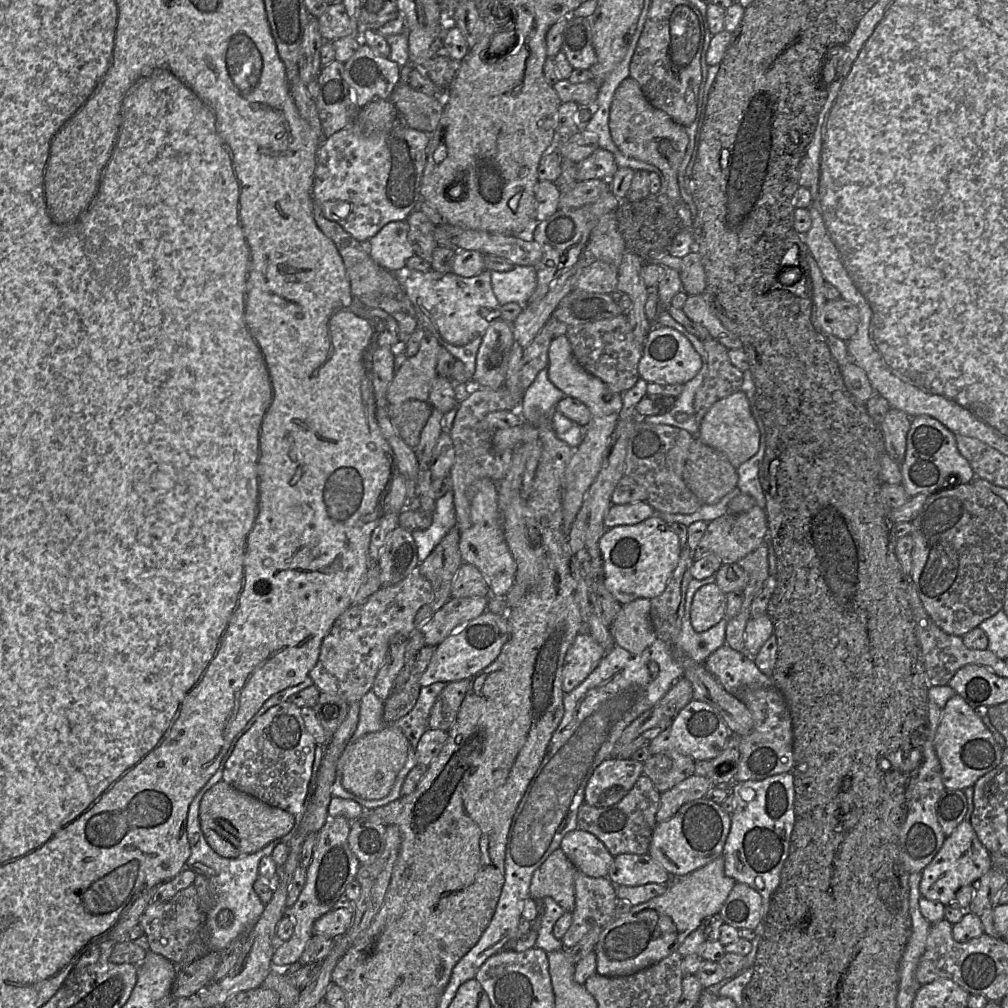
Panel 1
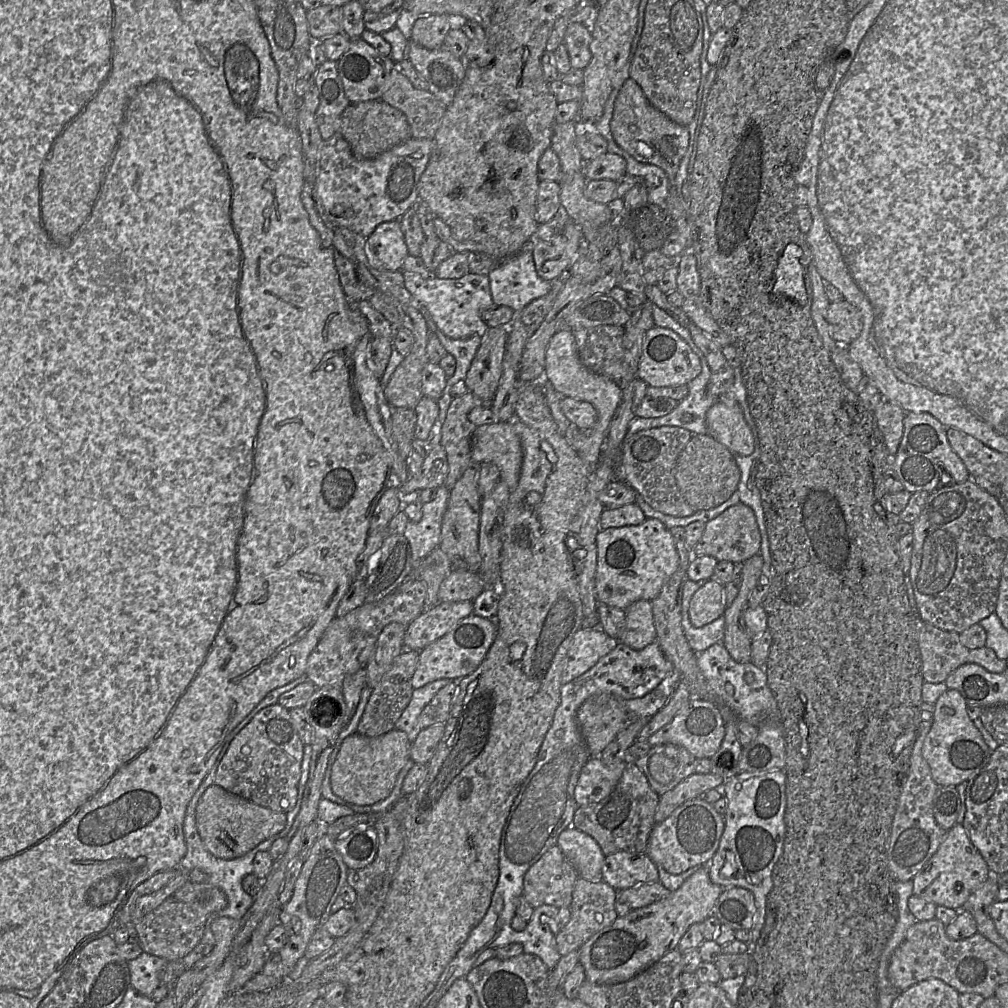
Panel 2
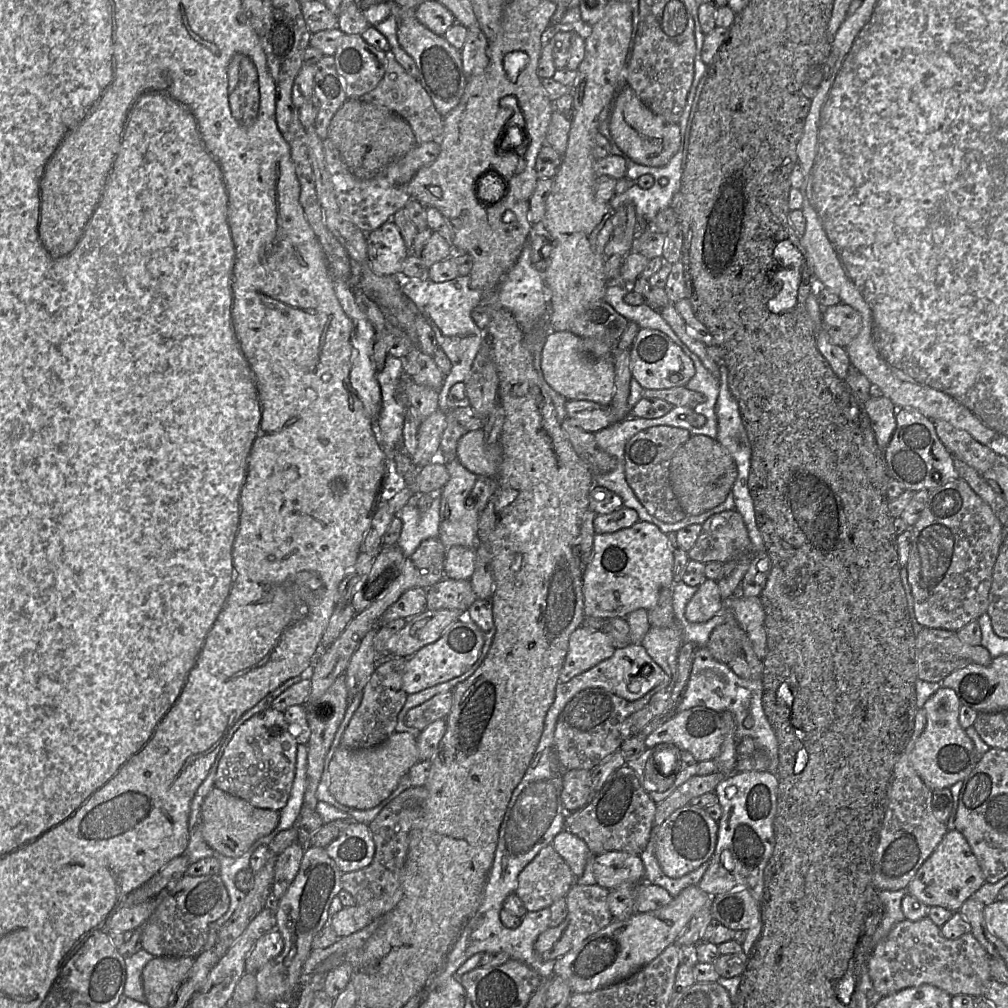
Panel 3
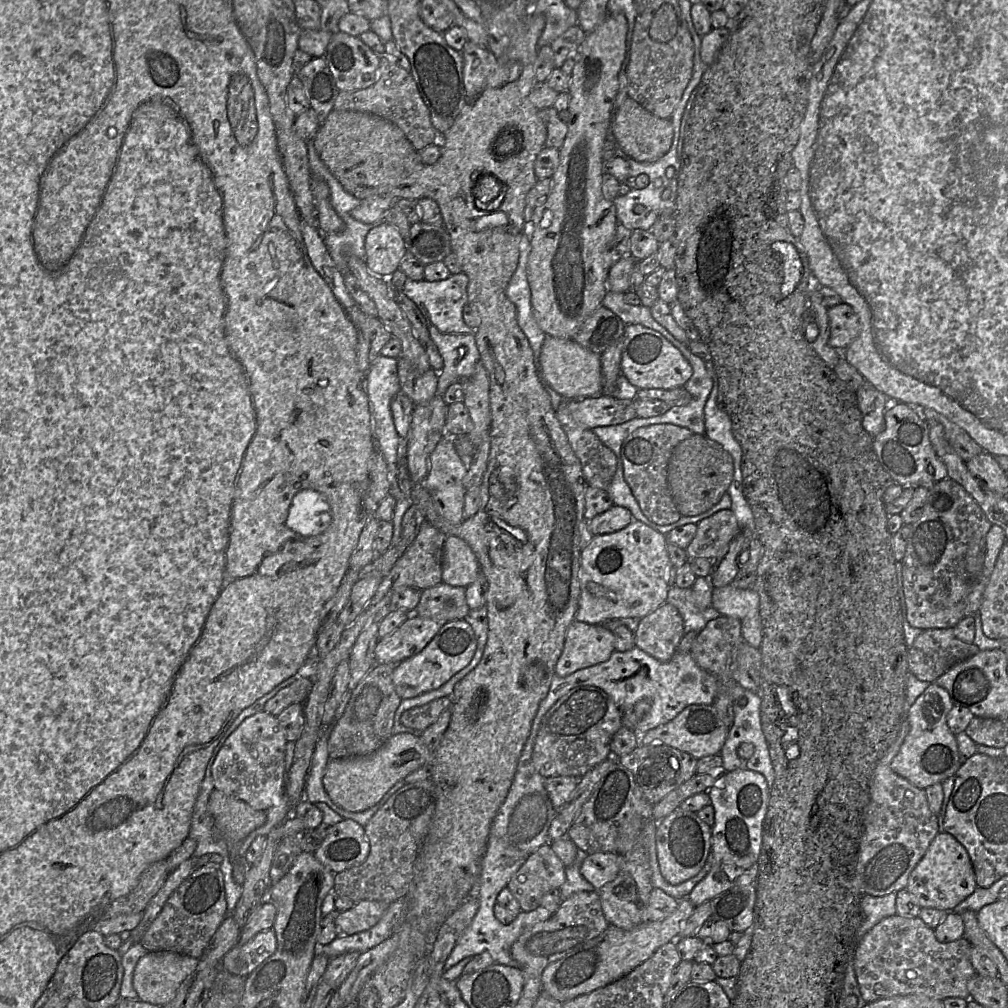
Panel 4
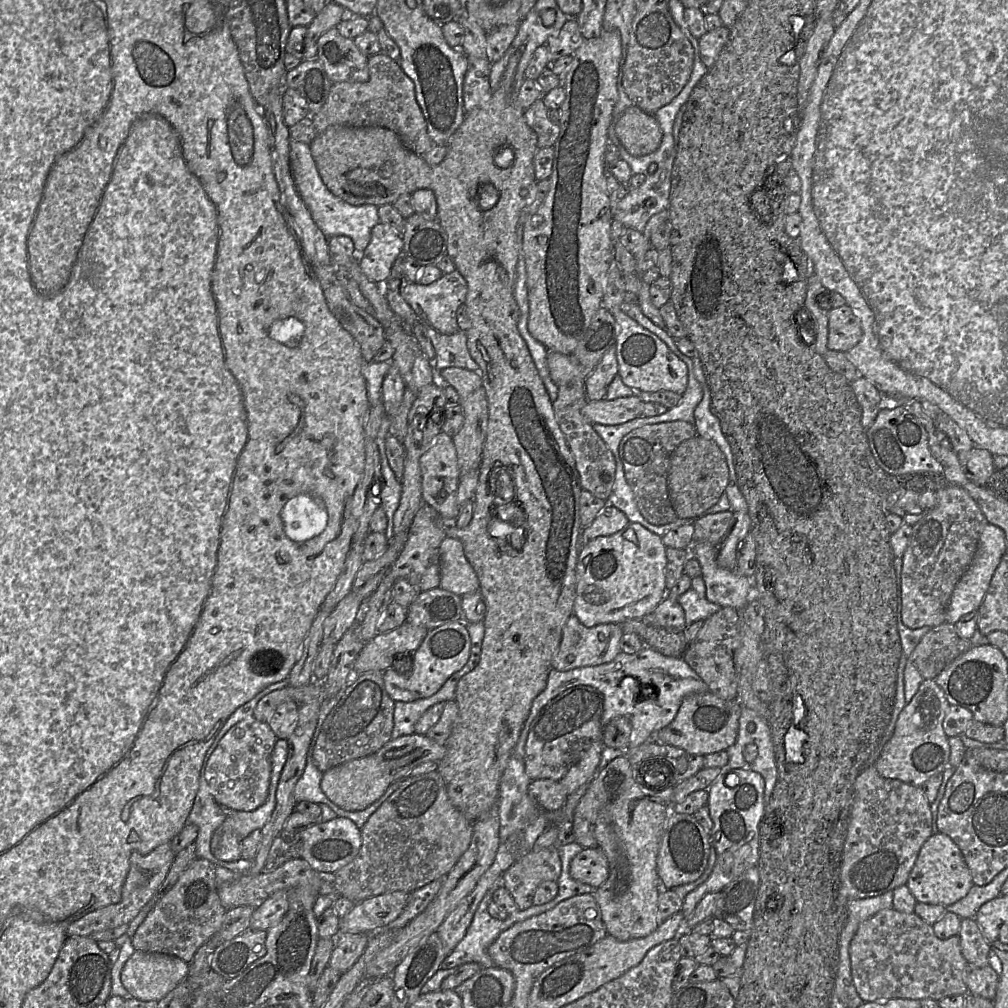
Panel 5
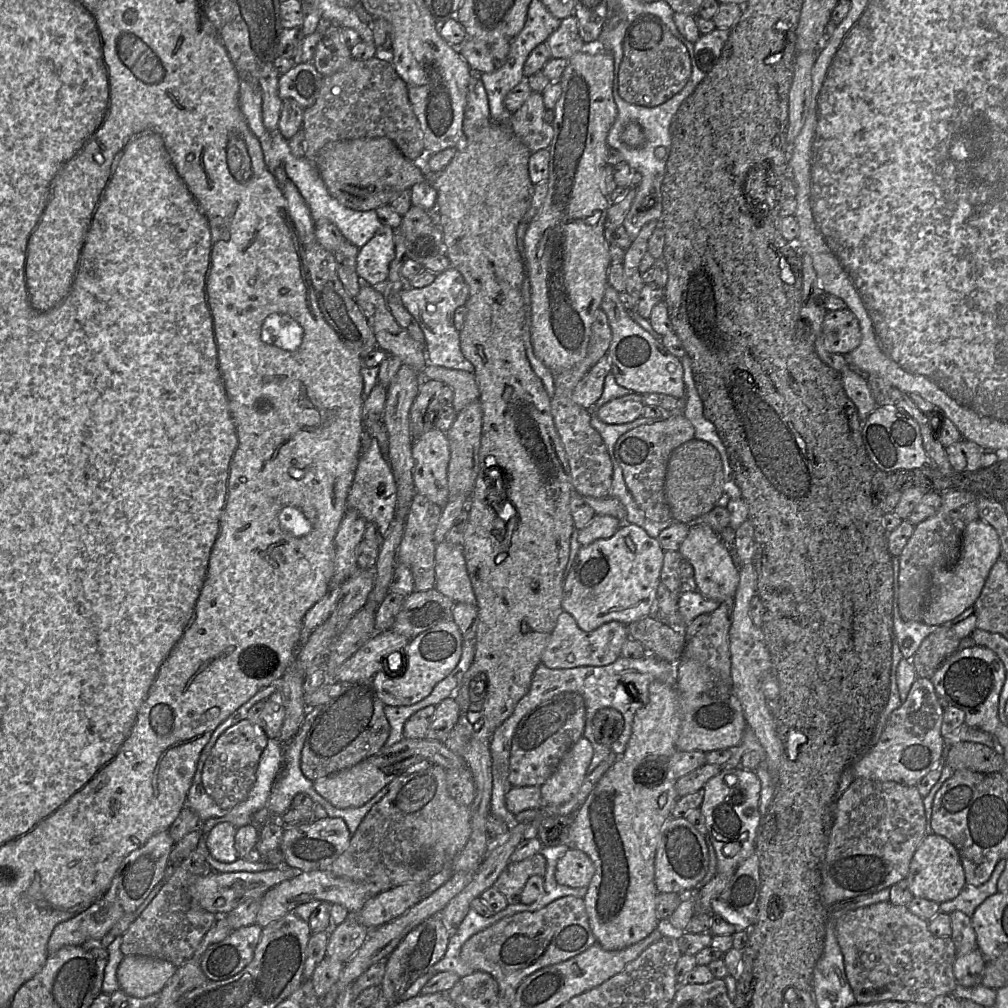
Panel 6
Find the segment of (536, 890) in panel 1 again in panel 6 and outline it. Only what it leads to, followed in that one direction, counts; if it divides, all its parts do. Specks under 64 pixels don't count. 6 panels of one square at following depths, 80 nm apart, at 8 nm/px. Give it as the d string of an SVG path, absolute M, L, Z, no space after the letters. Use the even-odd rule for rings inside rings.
M541 853L510 863L499 875L494 887L506 897L509 904L521 903L521 893L527 880L533 875L543 877L546 867L546 859Z

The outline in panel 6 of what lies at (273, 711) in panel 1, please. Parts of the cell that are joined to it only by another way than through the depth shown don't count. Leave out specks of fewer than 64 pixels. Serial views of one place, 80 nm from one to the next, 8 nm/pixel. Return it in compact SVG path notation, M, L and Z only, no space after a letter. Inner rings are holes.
M247 719L228 728L212 748L202 771L205 792L222 808L231 809L244 801L256 780L261 754L269 738L264 729Z

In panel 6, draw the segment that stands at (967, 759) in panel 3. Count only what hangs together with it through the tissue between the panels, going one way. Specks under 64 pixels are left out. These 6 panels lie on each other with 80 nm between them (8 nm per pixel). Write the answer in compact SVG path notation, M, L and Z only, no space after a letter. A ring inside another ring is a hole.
M918 677L907 698L889 715L878 741L850 766L854 779L892 781L915 786L942 761L944 740L940 728L943 712L944 708L930 678Z

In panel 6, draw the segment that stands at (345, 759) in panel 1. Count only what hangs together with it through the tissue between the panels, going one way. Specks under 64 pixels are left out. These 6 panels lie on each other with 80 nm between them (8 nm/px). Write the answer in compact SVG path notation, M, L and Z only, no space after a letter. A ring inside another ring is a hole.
M403 738L390 747L383 747L376 754L346 770L315 781L314 789L336 808L360 807L371 800L383 788L387 787L395 777L406 773L411 765L422 760L428 760L432 764L443 767L445 770L468 767L460 756L456 755L440 741L432 741L427 738Z

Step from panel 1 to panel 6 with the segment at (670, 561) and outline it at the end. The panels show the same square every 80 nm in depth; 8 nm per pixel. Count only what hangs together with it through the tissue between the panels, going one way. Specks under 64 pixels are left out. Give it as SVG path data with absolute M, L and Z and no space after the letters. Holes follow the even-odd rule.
M623 522L610 538L598 539L583 546L564 580L562 609L569 613L578 626L585 632L591 632L601 625L618 621L628 625L654 613L654 604L661 584L661 569L665 551L657 538L647 534L641 527Z

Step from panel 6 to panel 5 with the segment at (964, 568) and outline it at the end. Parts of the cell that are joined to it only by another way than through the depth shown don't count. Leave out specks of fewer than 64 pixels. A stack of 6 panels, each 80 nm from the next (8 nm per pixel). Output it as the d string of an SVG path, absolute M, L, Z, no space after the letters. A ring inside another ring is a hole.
M988 523L980 535L975 557L956 585L946 613L946 622L957 623L964 615L977 612L984 600L992 577L1003 555L1007 551L1007 542L1004 531L991 523Z

